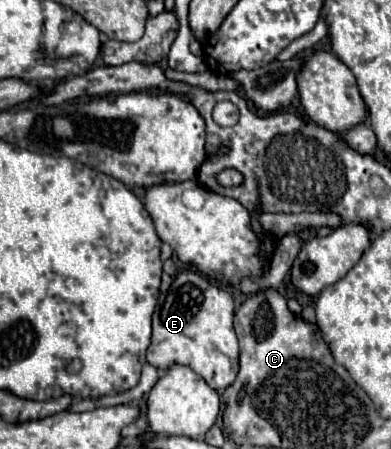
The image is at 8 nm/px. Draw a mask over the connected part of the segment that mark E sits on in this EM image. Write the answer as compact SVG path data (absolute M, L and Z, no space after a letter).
M182 271L172 281L166 299L162 305L158 305L154 319L152 319L152 343L148 347L148 363L160 371L170 369L174 363L186 365L198 375L204 377L204 381L216 389L222 391L236 379L238 373L238 341L232 327L234 317L234 299L224 289L212 285L204 275L196 271Z

